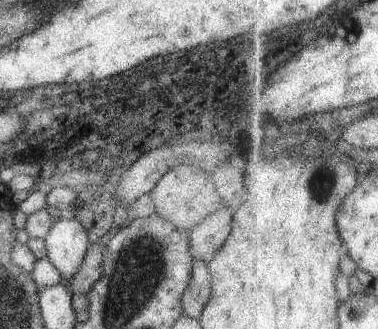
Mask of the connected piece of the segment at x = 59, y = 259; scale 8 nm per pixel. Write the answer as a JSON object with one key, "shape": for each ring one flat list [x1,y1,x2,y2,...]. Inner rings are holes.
{"shape":[[63,215,54,220,52,227,43,239,45,256,62,279,70,279,76,268,80,268,82,258,90,241,86,237,81,222,77,218]]}

